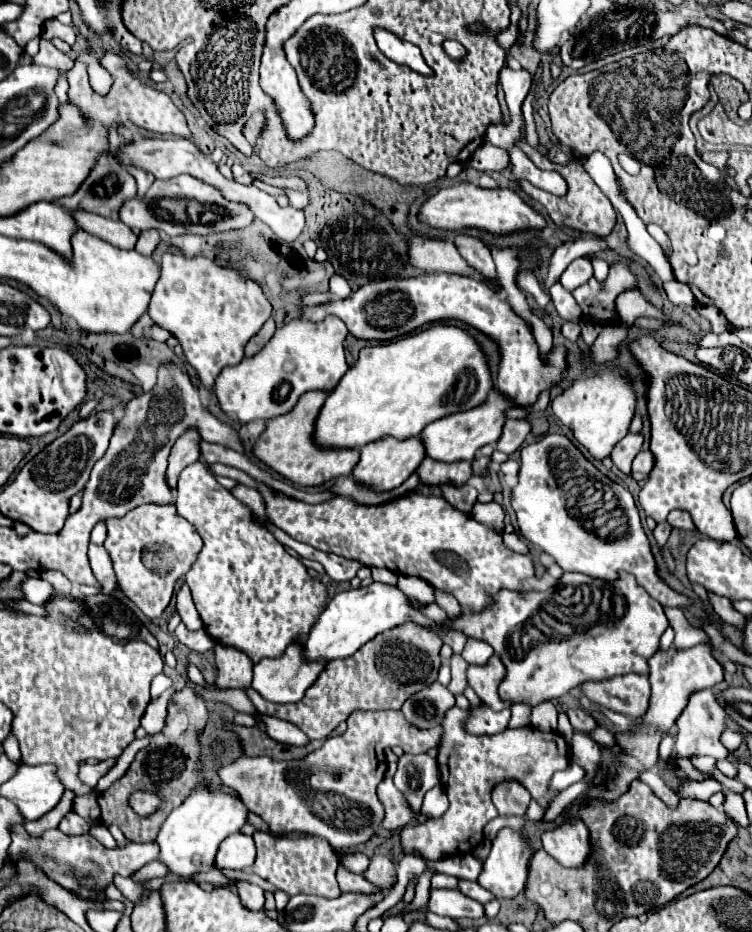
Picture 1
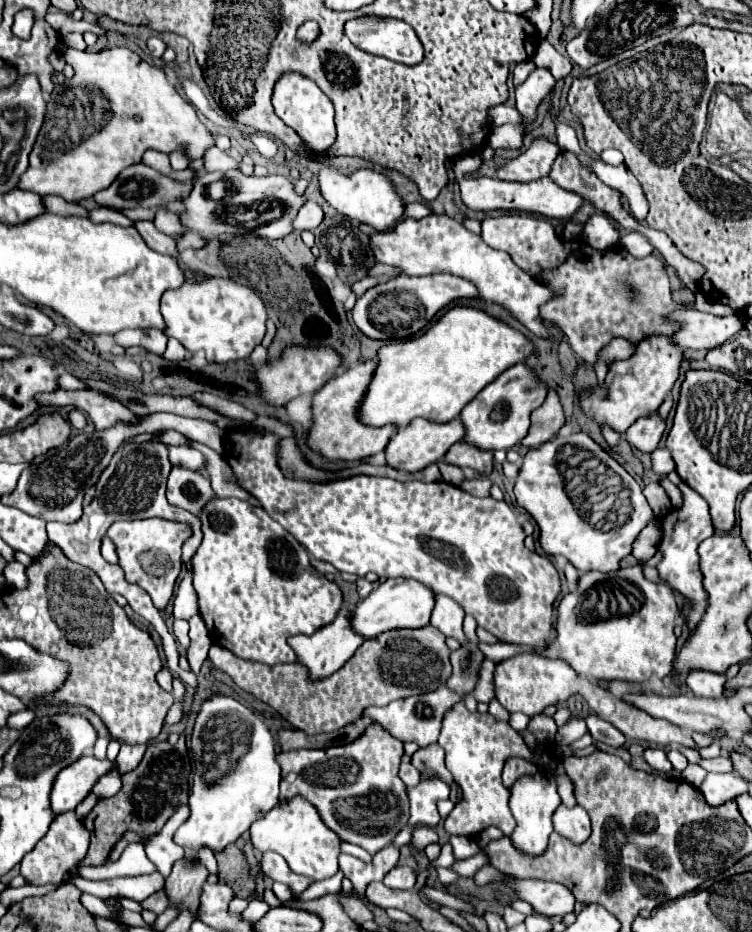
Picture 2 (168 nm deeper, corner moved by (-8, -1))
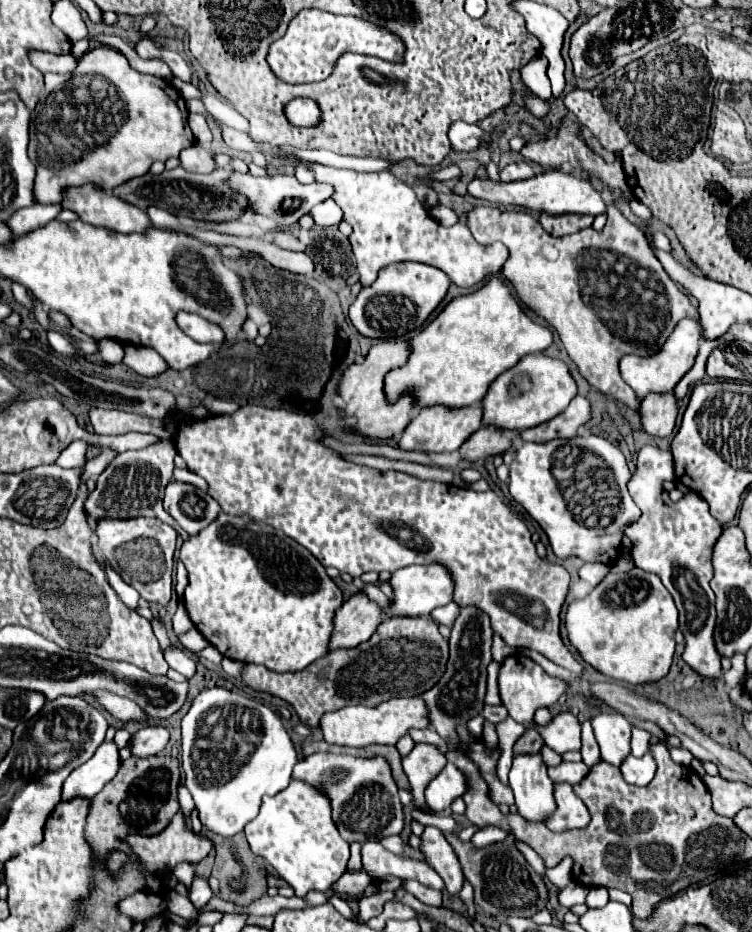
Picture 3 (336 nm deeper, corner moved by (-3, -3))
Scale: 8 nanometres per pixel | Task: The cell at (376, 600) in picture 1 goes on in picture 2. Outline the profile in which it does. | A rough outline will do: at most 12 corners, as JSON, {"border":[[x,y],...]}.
{"border":[[390,578],[362,598],[352,630],[376,638],[430,624],[434,592]]}

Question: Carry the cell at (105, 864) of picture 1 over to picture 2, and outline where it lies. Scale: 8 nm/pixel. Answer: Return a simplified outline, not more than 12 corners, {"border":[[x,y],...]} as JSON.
{"border":[[188,806],[146,844],[146,856],[158,872],[170,872],[184,850],[172,842],[176,828],[188,818]]}

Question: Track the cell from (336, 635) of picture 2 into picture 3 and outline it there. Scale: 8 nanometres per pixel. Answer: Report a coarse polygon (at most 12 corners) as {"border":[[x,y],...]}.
{"border":[[353,594],[335,614],[331,650],[369,640],[383,610]]}

